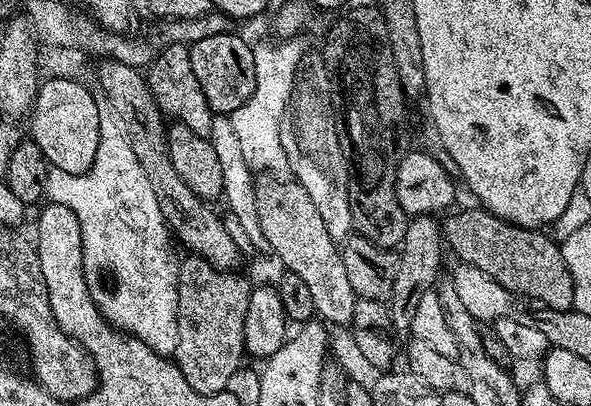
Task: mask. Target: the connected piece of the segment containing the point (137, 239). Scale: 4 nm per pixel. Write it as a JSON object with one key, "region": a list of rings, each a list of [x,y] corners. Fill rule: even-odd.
{"region":[[[106,115],[102,118],[100,143],[96,147],[92,167],[87,173],[62,173],[56,168],[50,168],[45,200],[51,206],[71,209],[76,219],[80,219],[80,235],[83,239],[82,266],[86,278],[93,278],[97,268],[108,267],[114,270],[118,290],[111,294],[101,287],[94,287],[90,291],[106,322],[124,333],[129,333],[131,337],[148,343],[148,347],[152,347],[152,351],[160,356],[170,357],[176,351],[178,330],[179,262],[176,257],[174,261],[174,253],[170,250],[168,226],[162,218],[160,203],[156,203],[156,195],[148,183],[148,175],[144,175],[144,167],[140,167],[136,155],[132,155],[132,147],[126,142],[126,134],[113,116]],[[105,233],[106,241],[90,241],[93,237],[104,236]]]}

